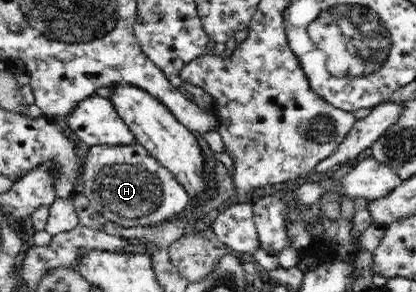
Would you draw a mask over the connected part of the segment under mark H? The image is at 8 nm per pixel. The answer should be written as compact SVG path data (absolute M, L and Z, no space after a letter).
M141 144L89 148L82 170L82 191L104 218L126 228L160 225L190 208L188 191Z

